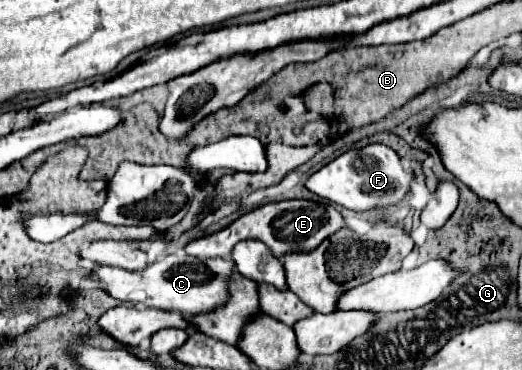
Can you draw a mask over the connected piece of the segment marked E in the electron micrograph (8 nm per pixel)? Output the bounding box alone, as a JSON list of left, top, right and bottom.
[185,200,345,258]

